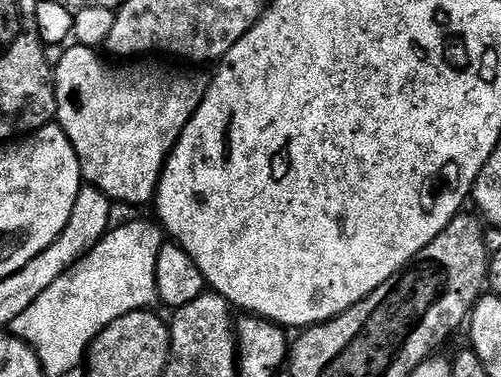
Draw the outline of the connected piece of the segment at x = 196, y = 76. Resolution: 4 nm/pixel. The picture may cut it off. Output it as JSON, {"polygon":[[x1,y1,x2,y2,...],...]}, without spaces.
{"polygon":[[77,43,71,45,71,49,68,50,59,61,56,61,56,64,52,69,54,74,54,94,56,95,56,103,58,104,56,124,62,128,64,135,68,135,68,139,76,151,78,162,82,168,83,182,85,182,87,186,99,189,103,195,110,198,111,202,114,203,123,201,126,205,146,205,150,201,151,204,158,196,158,184,162,178,166,160,170,158,170,152,176,147,176,143,180,139,184,127,188,127,192,115,196,115,200,103,204,103,204,95,208,91,211,78,207,76,207,74,205,77,205,75,202,74,202,71,199,71,194,67,169,69,166,65,142,65,146,63,114,63,118,65,109,65,109,63,105,61,107,58,103,56,101,52,95,51,93,48,86,45]]}

